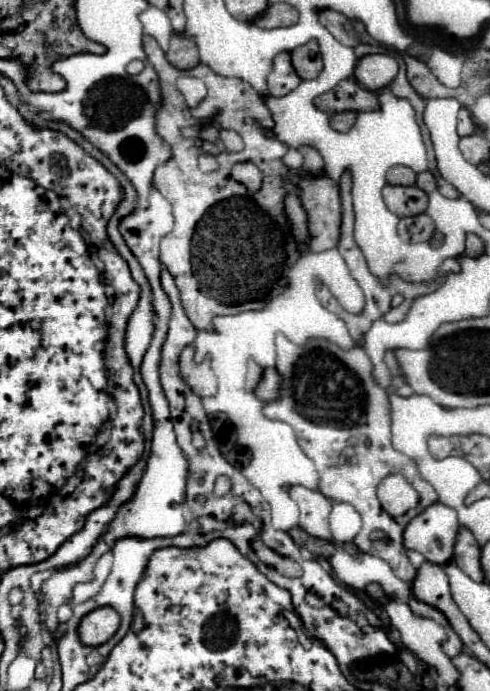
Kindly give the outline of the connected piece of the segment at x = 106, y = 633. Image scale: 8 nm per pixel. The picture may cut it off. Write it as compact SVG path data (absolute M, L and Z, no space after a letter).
M97 607L79 623L79 639L89 647L103 645L119 627L119 615L113 607Z

